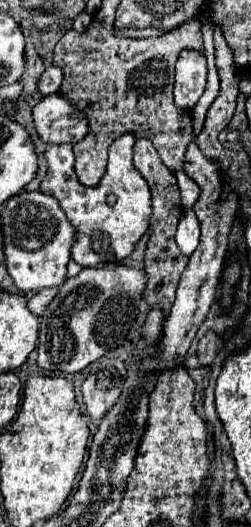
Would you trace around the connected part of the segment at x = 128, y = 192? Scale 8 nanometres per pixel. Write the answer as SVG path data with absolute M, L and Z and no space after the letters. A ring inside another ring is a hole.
M128 133L128 135L118 137L110 145L110 159L108 159L108 165L106 165L106 173L104 173L104 177L100 179L100 183L96 187L80 185L80 181L78 181L78 177L74 173L74 153L72 153L72 147L68 143L52 145L44 153L46 161L48 161L48 171L46 171L46 177L40 183L40 191L46 193L46 195L52 195L54 199L58 199L62 211L66 213L72 227L76 229L76 241L72 245L72 259L82 267L102 267L102 265L110 265L110 263L118 263L118 261L126 259L132 253L134 243L148 229L148 221L150 221L150 189L148 189L148 183L144 181L144 177L132 165L134 141L136 139Z

